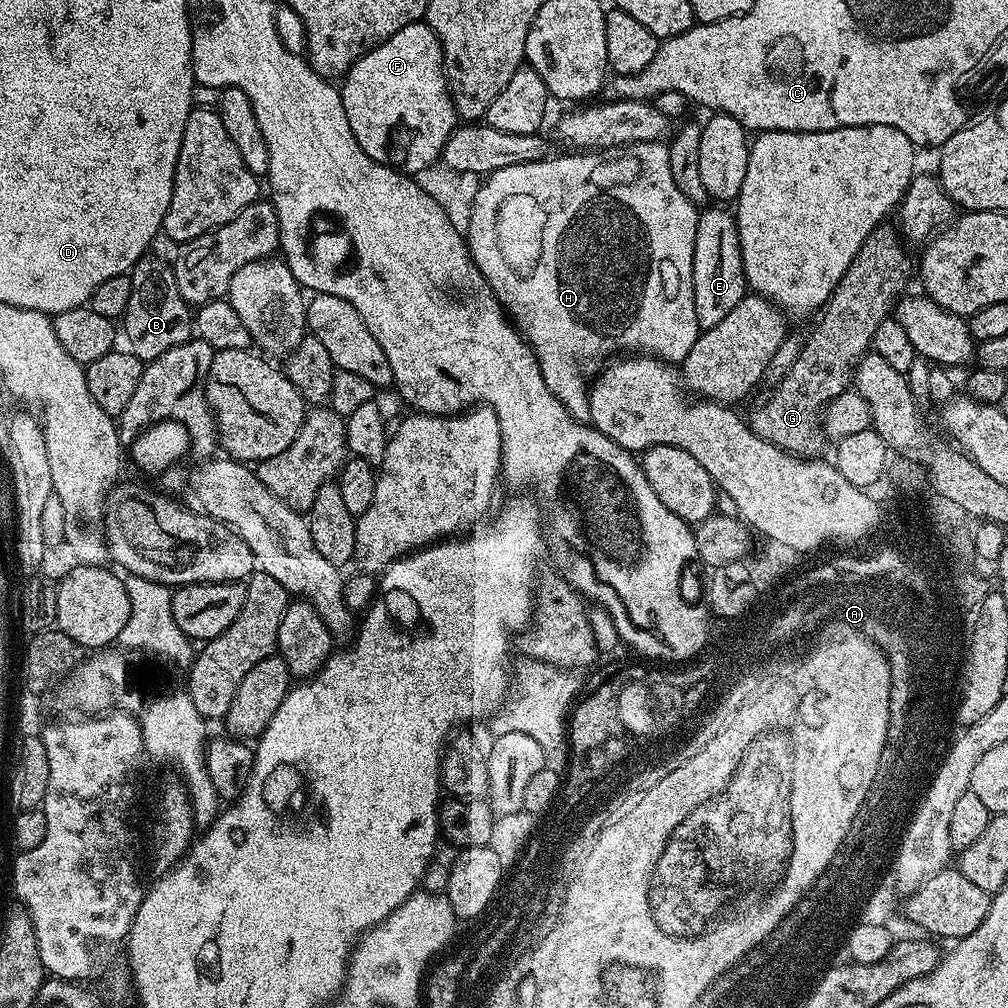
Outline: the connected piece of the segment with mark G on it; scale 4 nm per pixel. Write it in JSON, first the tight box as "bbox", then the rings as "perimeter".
{"bbox":[746,222,914,458],"perimeter":[[[882,222],[862,242],[858,254],[850,262],[846,274],[837,282],[836,289],[832,292],[827,304],[819,313],[820,321],[816,329],[807,333],[807,340],[798,360],[791,366],[790,372],[778,381],[771,389],[769,396],[764,400],[764,408],[756,408],[752,413],[747,413],[746,423],[754,434],[763,440],[770,441],[774,446],[789,452],[792,456],[801,458],[816,458],[826,445],[826,437],[822,427],[822,413],[824,407],[838,394],[849,391],[854,380],[854,369],[860,363],[861,356],[871,349],[874,330],[882,326],[882,322],[889,319],[890,313],[895,309],[897,300],[905,295],[908,279],[914,276],[914,260],[908,257],[905,241],[899,231],[892,228],[888,222]]]}

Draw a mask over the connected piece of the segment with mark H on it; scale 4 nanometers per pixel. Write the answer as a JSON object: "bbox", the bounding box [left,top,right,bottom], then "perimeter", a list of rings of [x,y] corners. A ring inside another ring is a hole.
{"bbox":[466,143,702,422],"perimeter":[[[667,143],[630,144],[619,151],[588,150],[583,154],[574,155],[578,156],[556,154],[546,160],[515,164],[487,173],[477,191],[477,197],[474,198],[466,239],[468,253],[472,255],[472,261],[478,266],[488,287],[495,292],[496,299],[522,329],[524,339],[532,345],[536,361],[540,363],[540,373],[550,394],[554,394],[554,398],[558,398],[558,402],[564,404],[568,413],[576,420],[588,422],[590,421],[588,409],[590,378],[595,377],[601,371],[602,365],[609,357],[613,354],[624,354],[629,350],[635,350],[640,354],[651,354],[676,366],[684,361],[686,354],[690,354],[690,346],[694,346],[694,342],[700,337],[702,329],[698,326],[698,318],[694,314],[694,286],[692,285],[698,208],[674,184],[674,174],[670,172],[670,154]]]}

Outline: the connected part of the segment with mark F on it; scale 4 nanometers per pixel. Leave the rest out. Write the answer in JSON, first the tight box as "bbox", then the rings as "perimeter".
{"bbox":[339,22,458,174],"perimeter":[[[427,22],[408,24],[405,28],[392,35],[389,40],[383,40],[383,42],[369,50],[366,55],[357,58],[350,66],[350,70],[344,73],[339,89],[342,106],[346,110],[346,122],[350,122],[350,130],[354,134],[354,138],[358,138],[358,146],[362,146],[365,154],[370,158],[374,158],[380,164],[386,164],[389,168],[397,169],[405,174],[415,174],[420,170],[426,170],[427,167],[435,165],[444,153],[444,146],[450,138],[450,134],[458,127],[454,97],[444,75],[444,52],[440,48],[440,39],[437,38],[434,30]]]}

